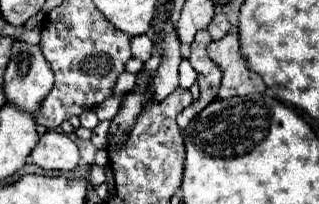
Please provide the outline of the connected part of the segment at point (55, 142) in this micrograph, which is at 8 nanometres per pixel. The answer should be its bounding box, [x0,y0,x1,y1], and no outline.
[31,130,79,172]

